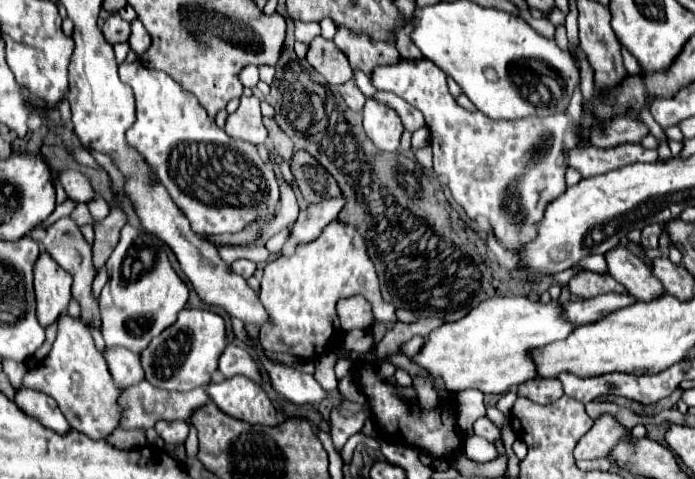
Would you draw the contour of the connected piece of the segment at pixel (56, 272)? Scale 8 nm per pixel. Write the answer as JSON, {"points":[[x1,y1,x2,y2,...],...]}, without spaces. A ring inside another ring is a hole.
{"points":[[41,254,35,264,37,320,43,328,51,326,67,310,71,300,71,276,49,254]]}

